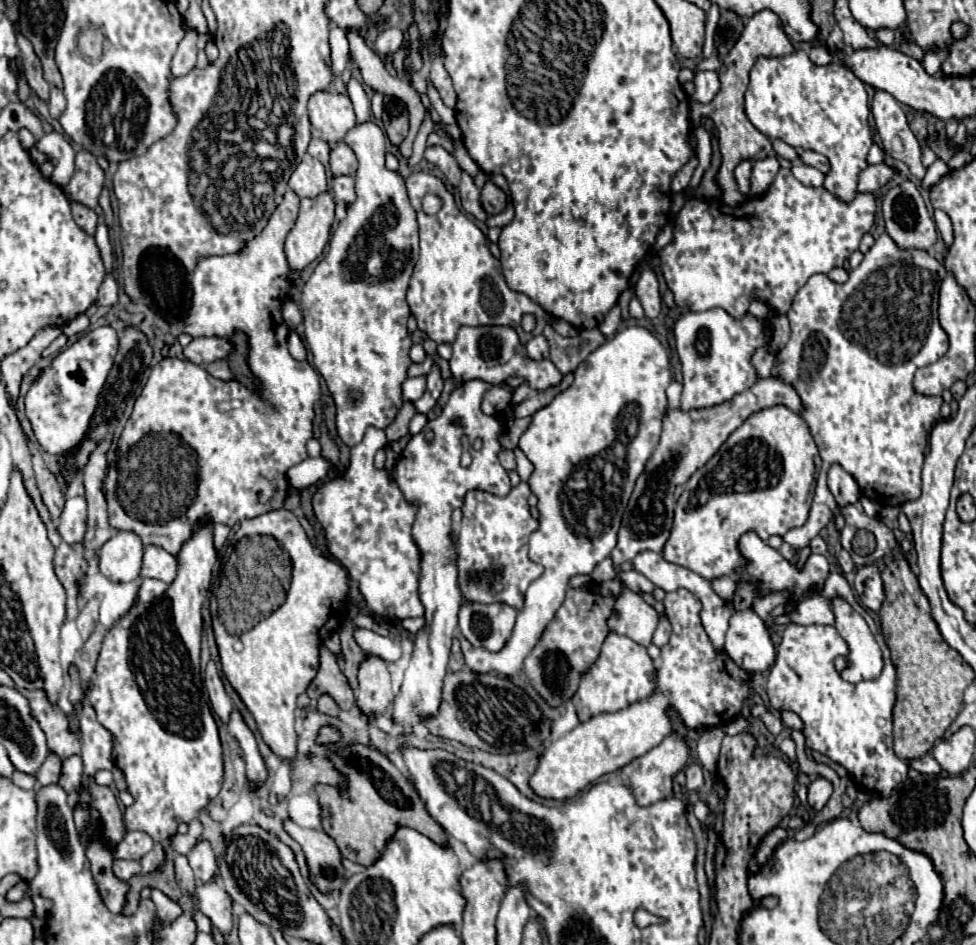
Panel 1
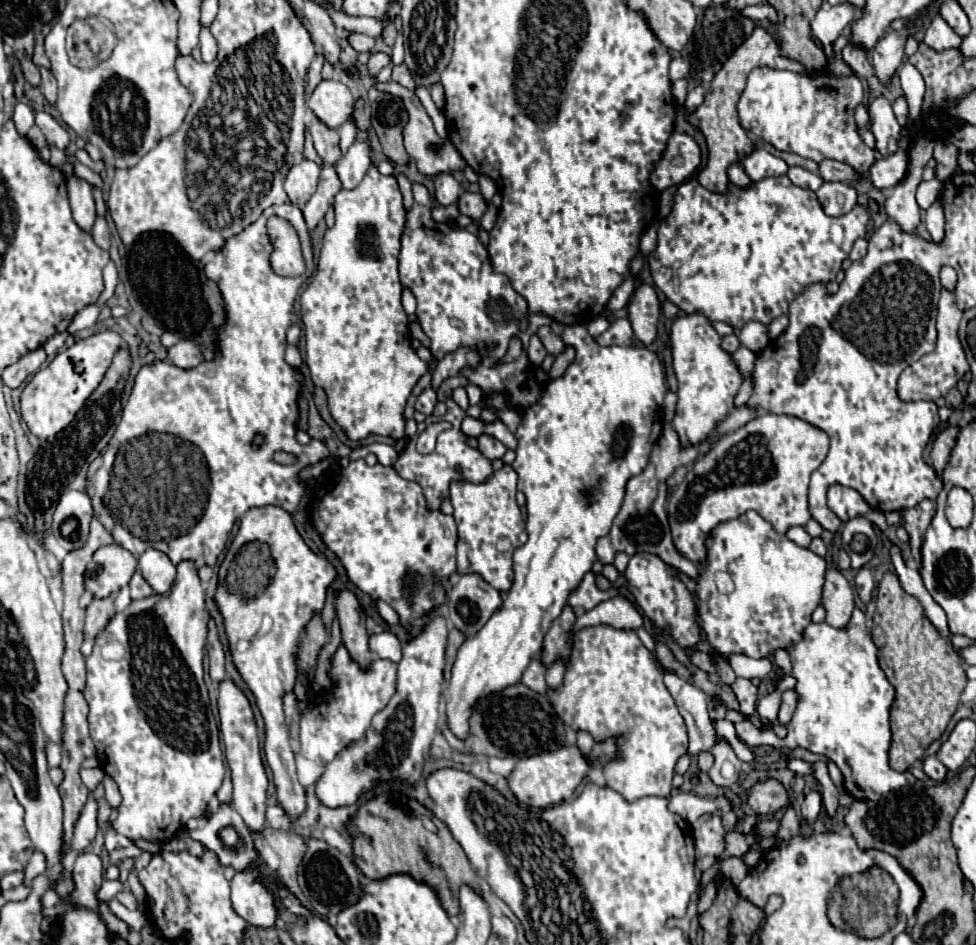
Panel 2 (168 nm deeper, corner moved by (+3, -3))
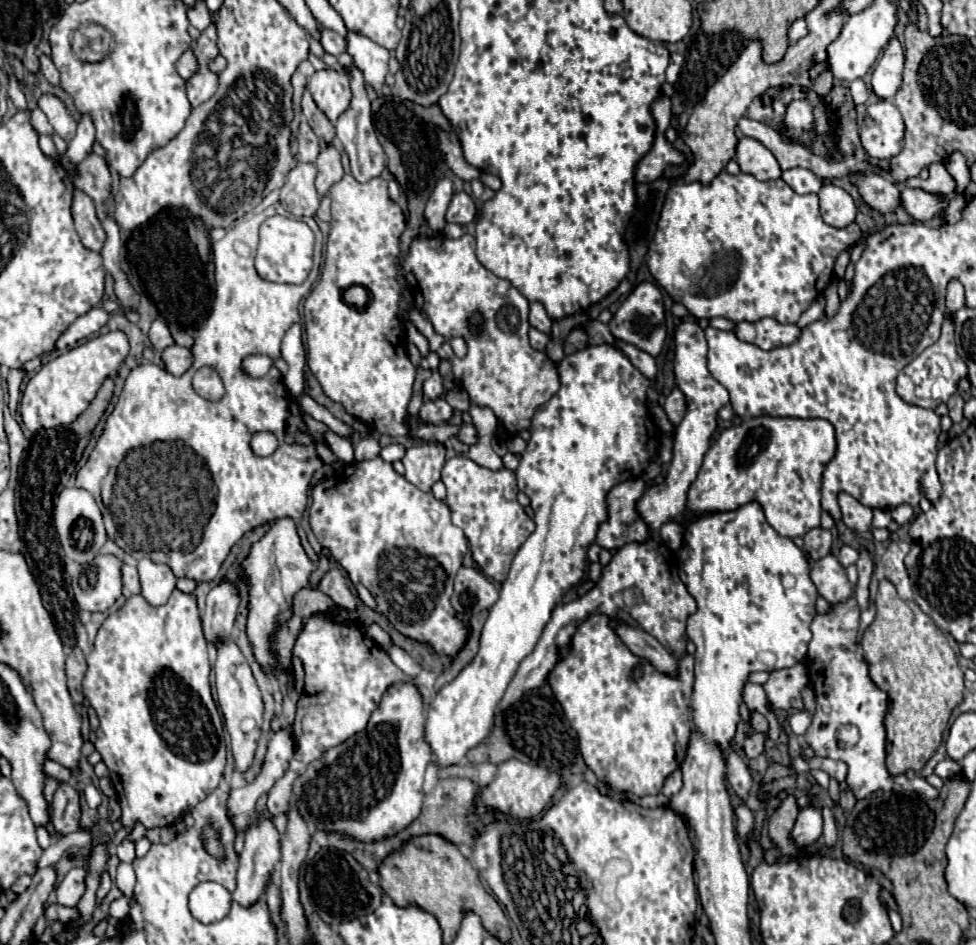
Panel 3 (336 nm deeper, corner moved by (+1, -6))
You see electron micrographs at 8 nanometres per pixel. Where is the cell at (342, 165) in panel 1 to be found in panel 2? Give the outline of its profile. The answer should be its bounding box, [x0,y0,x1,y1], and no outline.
[309,116,341,164]

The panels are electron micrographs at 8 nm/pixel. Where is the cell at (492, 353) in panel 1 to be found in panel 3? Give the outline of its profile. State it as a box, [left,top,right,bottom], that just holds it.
[423,371,443,399]

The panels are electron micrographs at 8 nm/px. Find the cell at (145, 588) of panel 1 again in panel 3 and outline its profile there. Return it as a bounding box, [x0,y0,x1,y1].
[123,563,141,595]

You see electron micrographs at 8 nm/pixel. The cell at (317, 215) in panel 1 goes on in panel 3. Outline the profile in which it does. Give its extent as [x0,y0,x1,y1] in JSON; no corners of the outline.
[315,145,343,197]

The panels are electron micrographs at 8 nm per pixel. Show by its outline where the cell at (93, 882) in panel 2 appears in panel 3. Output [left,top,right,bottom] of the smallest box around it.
[57,867,87,907]

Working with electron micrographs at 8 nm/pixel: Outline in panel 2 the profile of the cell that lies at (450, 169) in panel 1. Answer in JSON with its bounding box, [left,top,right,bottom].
[435,174,463,206]

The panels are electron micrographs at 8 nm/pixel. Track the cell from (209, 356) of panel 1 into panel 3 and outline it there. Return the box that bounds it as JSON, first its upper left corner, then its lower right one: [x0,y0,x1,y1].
[163,345,193,375]

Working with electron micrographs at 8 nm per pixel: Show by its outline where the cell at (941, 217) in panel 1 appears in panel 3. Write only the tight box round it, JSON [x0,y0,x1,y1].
[861,99,903,159]

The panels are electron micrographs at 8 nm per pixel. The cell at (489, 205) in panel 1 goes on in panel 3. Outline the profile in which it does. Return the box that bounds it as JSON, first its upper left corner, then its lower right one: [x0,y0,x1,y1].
[445,193,477,225]

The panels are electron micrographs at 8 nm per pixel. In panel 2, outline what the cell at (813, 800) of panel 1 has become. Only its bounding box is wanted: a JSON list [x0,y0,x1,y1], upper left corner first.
[801,792,821,824]

